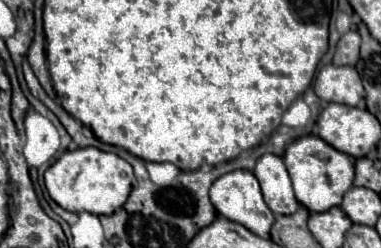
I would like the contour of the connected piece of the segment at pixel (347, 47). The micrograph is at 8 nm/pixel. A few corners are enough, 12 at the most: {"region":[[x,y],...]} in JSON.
{"region":[[347,32],[337,42],[333,62],[355,66],[359,34]]}

